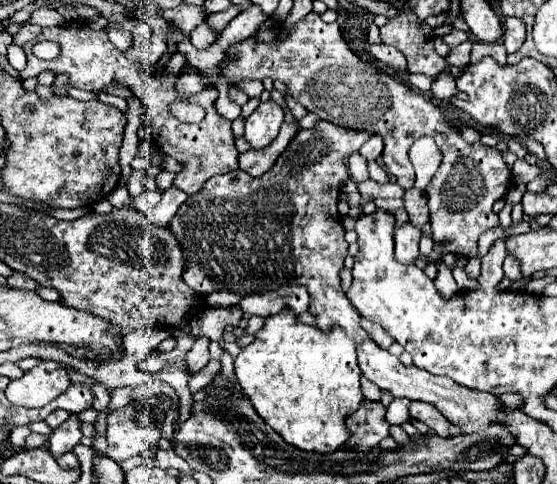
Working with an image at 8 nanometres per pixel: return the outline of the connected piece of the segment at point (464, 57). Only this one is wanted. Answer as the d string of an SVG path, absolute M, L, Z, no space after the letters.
M465 41L461 43L459 47L451 49L450 54L446 58L447 67L450 69L453 66L466 67L470 64L470 53L471 53L471 41Z

